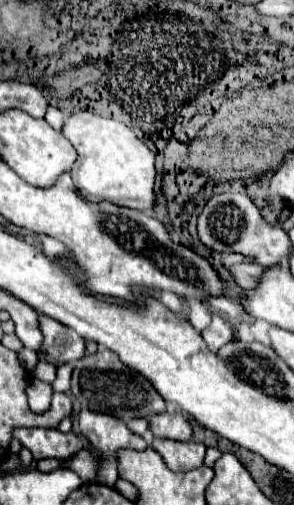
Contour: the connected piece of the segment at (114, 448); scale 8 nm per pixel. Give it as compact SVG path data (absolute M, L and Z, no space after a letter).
M81 410L79 428L81 428L81 436L89 440L89 444L93 446L99 458L97 482L107 486L115 486L117 482L117 452L119 450L147 448L147 442L143 438L135 436L121 420L115 420L113 416L107 416L107 414Z

